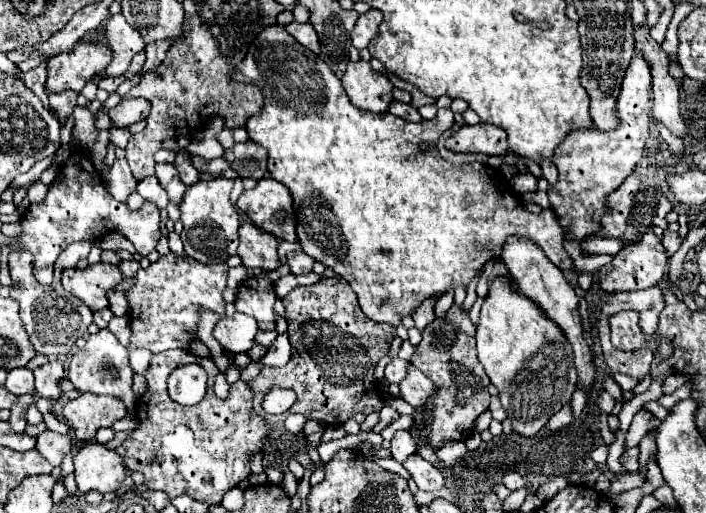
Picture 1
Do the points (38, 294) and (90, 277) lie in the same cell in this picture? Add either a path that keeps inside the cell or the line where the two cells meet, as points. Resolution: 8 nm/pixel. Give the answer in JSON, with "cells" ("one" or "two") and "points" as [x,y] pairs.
{"cells":"two","points":[[77,267],[67,268],[62,271],[62,287],[66,291],[73,293],[76,297],[78,297],[80,301],[83,301],[93,312]]}

